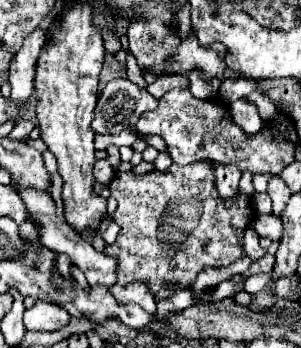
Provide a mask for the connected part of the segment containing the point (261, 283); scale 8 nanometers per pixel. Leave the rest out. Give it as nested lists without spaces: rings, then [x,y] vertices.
[[[254,274],[254,276],[248,276],[248,278],[246,278],[242,290],[248,292],[248,294],[254,294],[254,292],[262,290],[268,282],[270,282],[270,274]]]

